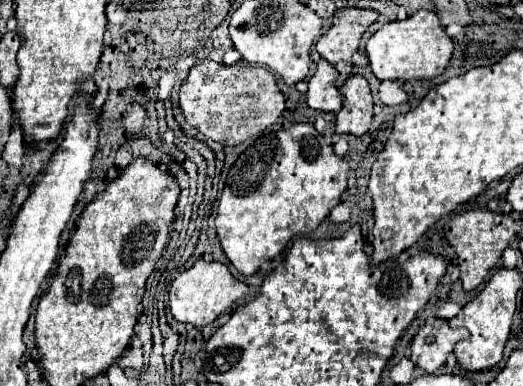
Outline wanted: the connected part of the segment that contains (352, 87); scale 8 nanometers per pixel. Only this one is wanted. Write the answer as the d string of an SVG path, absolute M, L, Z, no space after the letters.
M351 75L339 91L345 101L337 113L337 133L351 133L357 137L365 135L373 119L373 99L367 79Z

